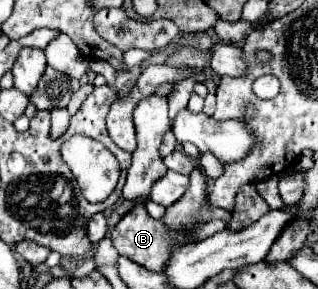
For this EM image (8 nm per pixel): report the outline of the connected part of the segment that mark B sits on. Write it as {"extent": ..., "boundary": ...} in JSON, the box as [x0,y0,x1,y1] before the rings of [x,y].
{"extent":[109,201,169,271],"boundary":[[[139,201],[125,217],[121,217],[121,221],[113,227],[113,231],[109,233],[111,241],[113,241],[113,247],[119,251],[119,255],[125,255],[127,259],[143,265],[145,269],[151,269],[151,271],[161,271],[165,261],[169,259],[169,231],[167,227],[153,219],[147,209],[145,209],[145,203]]]}

